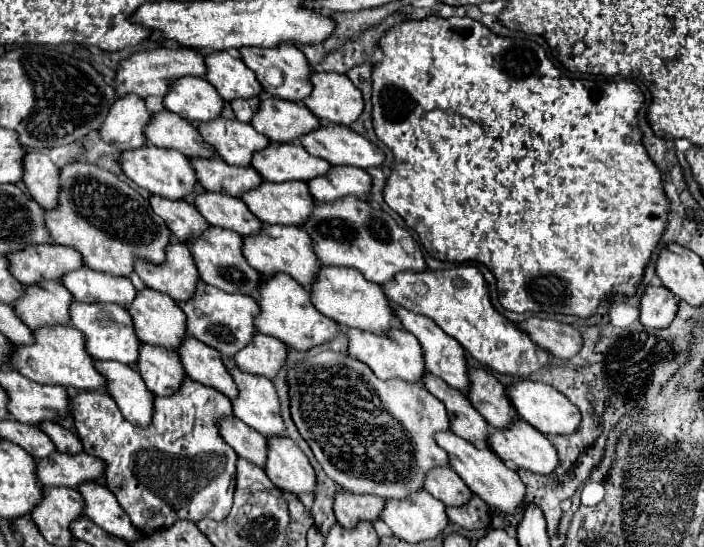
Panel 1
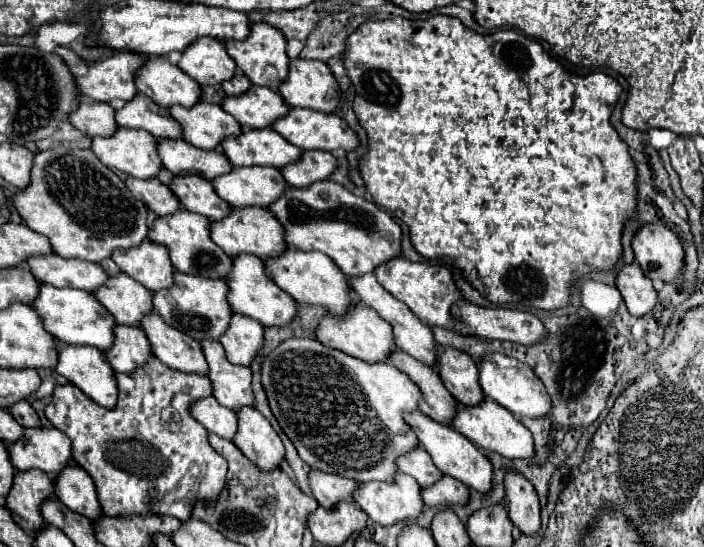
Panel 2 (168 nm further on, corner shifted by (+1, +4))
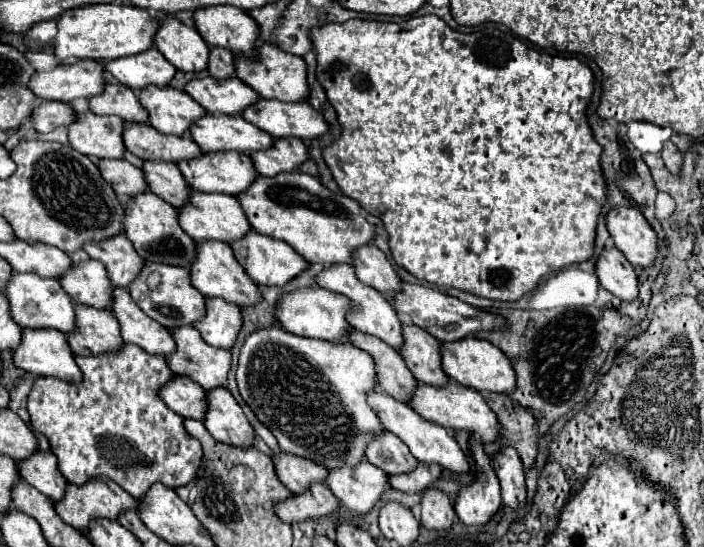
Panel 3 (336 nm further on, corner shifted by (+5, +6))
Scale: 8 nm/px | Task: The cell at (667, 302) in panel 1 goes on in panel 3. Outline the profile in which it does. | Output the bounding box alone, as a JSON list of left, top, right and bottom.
[596,247,638,301]

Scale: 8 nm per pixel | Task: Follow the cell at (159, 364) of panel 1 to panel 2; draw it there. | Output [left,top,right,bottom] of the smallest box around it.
[106,325,154,373]

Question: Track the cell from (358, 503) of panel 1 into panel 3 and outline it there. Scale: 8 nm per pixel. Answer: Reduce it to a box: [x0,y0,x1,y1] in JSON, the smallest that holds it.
[272,451,328,493]

